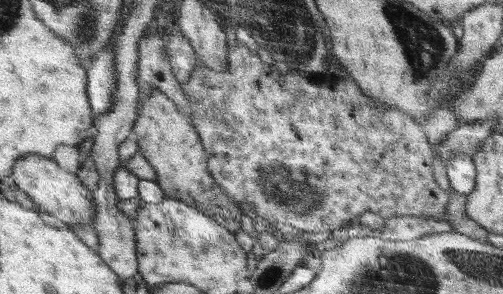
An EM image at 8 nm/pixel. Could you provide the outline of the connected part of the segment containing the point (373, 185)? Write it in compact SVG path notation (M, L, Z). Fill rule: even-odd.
M238 40L234 45L229 44L229 47L230 60L232 61L229 71L225 74L217 74L203 62L198 61L195 70L193 70L193 76L189 78L187 84L181 84L181 87L190 103L189 117L191 123L199 132L205 151L209 155L208 167L213 179L235 201L241 202L243 205L253 204L255 206L254 217L268 224L272 222L292 224L299 230L307 232L331 232L331 229L345 228L345 225L351 219L365 214L366 211L377 213L384 220L407 215L441 218L446 213L448 203L450 203L450 195L448 190L441 188L436 179L433 179L431 147L425 139L426 133L421 131L417 121L410 115L405 115L400 109L391 109L388 105L373 101L370 97L364 95L360 86L351 77L347 77L343 81L339 79L339 85L331 85L331 83L325 83L325 81L313 81L313 79L307 79L290 71L285 71L279 63L275 65L265 63L265 59L261 59L261 55L257 54L257 51L251 51Z

